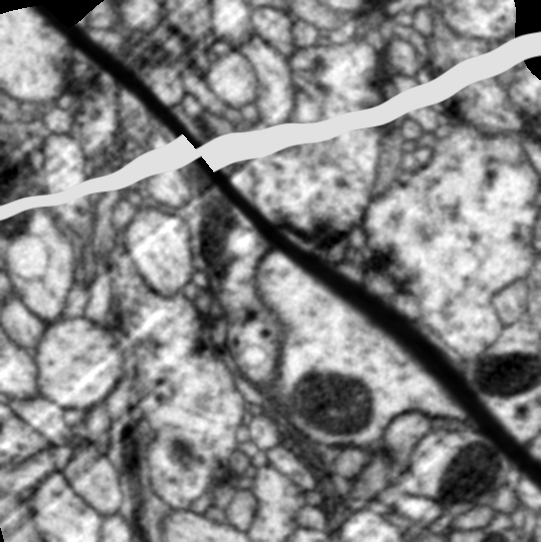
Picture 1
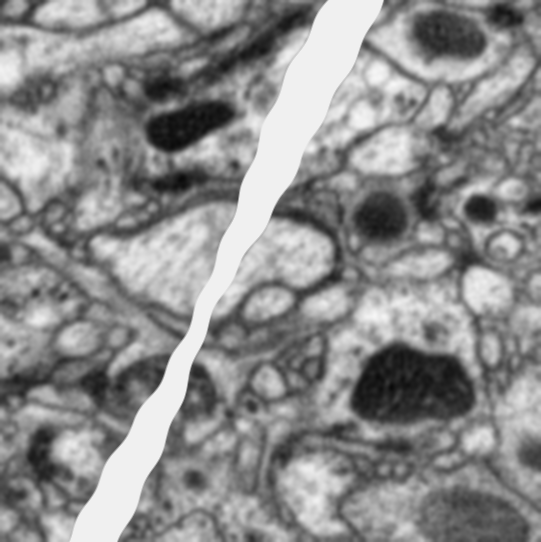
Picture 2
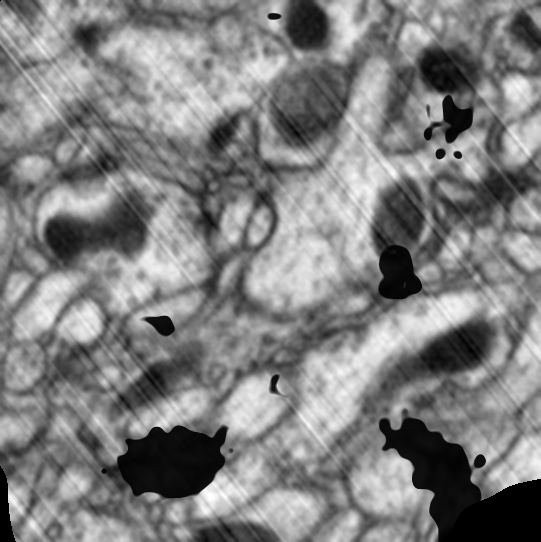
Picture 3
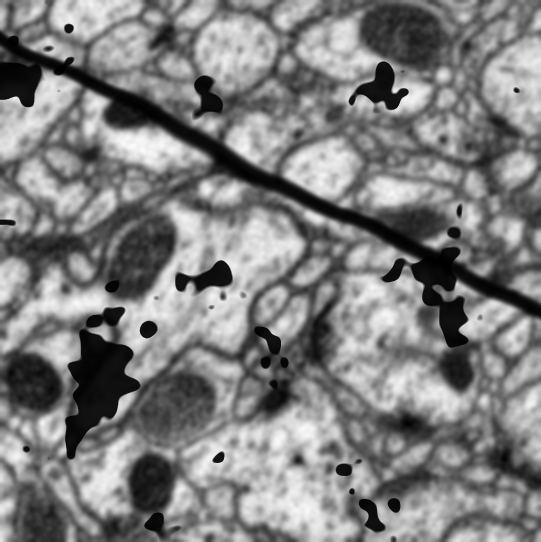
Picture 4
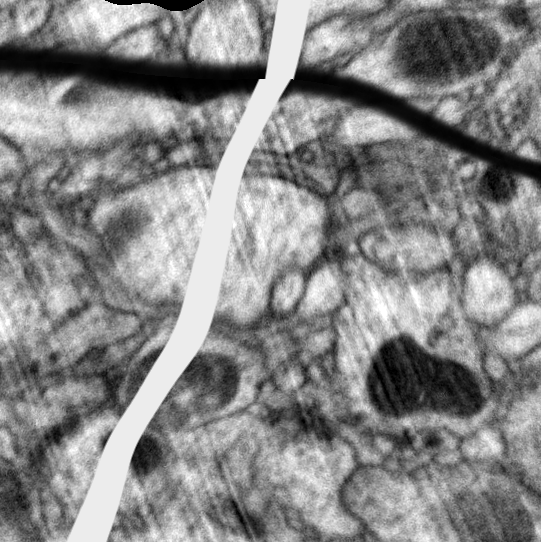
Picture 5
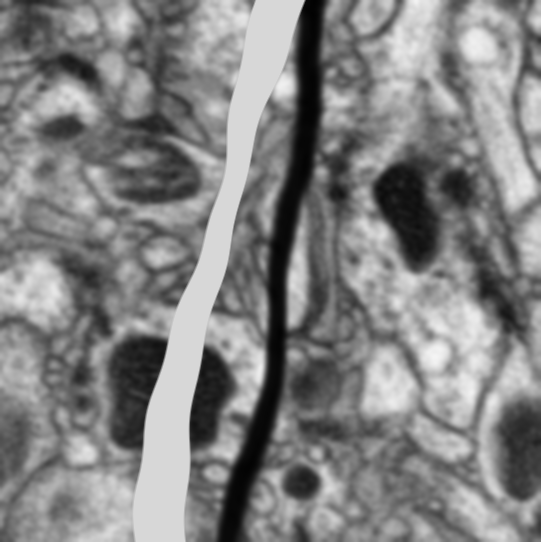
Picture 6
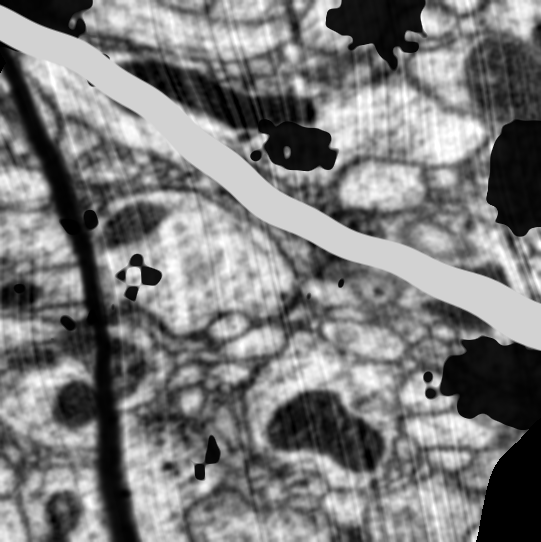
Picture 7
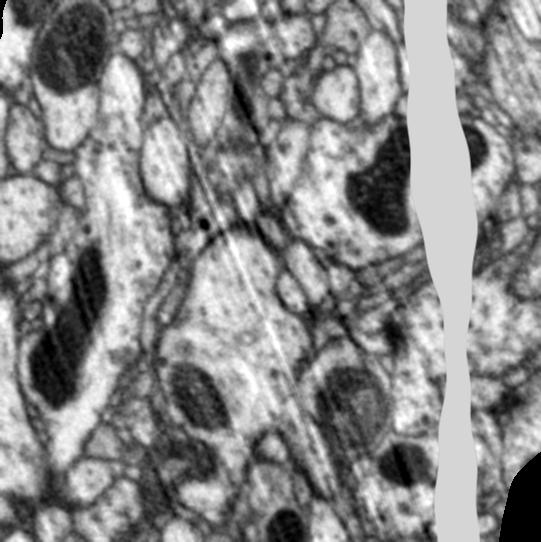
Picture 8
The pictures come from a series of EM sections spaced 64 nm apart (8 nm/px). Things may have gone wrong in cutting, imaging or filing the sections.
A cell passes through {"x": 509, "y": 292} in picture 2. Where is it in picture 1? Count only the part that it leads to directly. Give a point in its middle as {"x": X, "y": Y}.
{"x": 233, "y": 77}

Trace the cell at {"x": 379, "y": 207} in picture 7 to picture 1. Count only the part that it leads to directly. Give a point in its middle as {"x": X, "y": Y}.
{"x": 159, "y": 245}

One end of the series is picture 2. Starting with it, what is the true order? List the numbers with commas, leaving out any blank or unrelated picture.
2, 6, 5, 7, 8, 3, 4, 1

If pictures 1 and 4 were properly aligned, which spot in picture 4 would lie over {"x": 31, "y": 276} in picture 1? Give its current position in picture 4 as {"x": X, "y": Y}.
{"x": 326, "y": 33}

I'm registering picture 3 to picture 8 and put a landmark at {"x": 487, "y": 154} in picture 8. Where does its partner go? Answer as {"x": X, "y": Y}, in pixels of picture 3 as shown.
{"x": 60, "y": 211}

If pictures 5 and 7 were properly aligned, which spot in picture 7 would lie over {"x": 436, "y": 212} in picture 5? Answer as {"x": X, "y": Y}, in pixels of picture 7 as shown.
{"x": 408, "y": 323}

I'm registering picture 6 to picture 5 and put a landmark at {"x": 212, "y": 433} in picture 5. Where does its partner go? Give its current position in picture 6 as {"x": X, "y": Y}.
{"x": 71, "y": 189}

